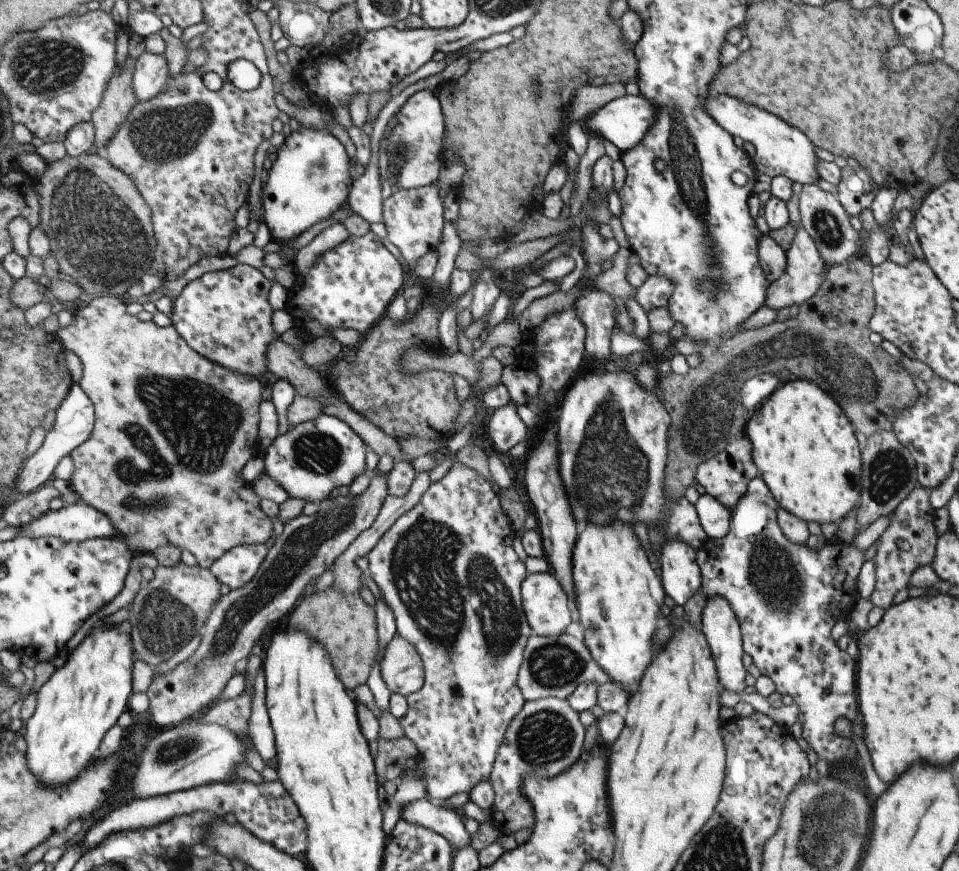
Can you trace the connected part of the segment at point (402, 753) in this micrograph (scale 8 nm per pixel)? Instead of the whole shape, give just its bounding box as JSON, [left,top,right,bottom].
[372,737,417,783]

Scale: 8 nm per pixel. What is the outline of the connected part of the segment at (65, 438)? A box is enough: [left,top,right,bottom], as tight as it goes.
[16,383,94,493]

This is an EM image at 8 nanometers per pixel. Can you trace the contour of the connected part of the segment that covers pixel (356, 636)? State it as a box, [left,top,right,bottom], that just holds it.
[285,588,381,693]

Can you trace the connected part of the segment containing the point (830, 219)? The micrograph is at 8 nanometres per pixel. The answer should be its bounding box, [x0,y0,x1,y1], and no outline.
[797,184,893,266]

